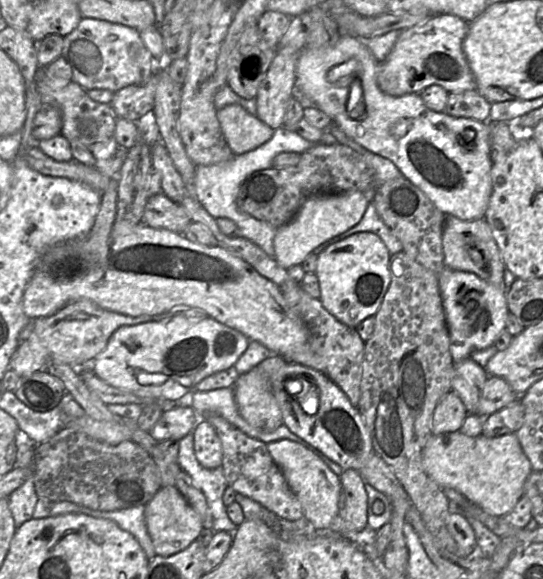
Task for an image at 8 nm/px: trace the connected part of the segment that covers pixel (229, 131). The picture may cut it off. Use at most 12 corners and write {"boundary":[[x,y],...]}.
{"boundary":[[239,104],[217,110],[227,144],[243,154],[274,130]]}

